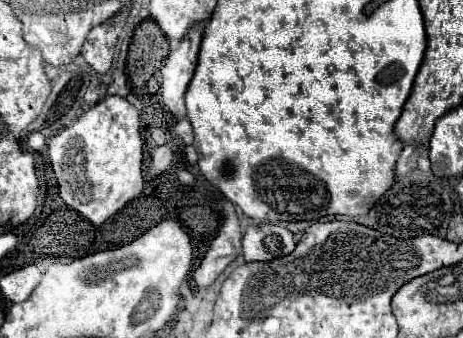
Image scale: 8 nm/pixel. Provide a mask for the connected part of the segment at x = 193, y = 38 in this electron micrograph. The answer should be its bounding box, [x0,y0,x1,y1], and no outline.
[159,26,202,120]

